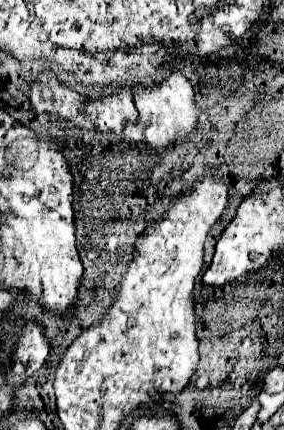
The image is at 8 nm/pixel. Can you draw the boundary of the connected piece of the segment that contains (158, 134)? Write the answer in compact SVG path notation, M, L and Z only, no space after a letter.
M170 71L158 85L134 87L134 103L139 113L140 124L143 127L144 141L152 143L154 149L170 149L176 141L174 137L186 137L190 131L198 127L198 107L194 101L194 91L190 81L180 71Z

